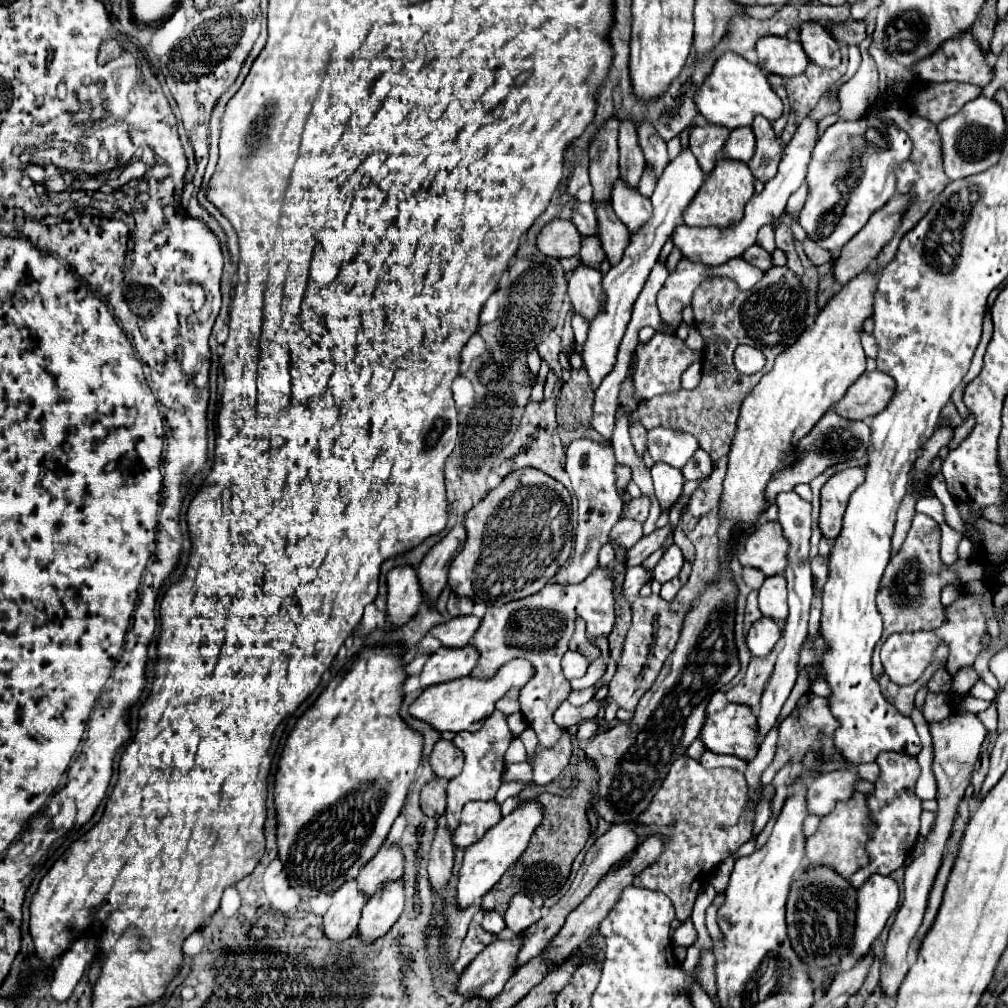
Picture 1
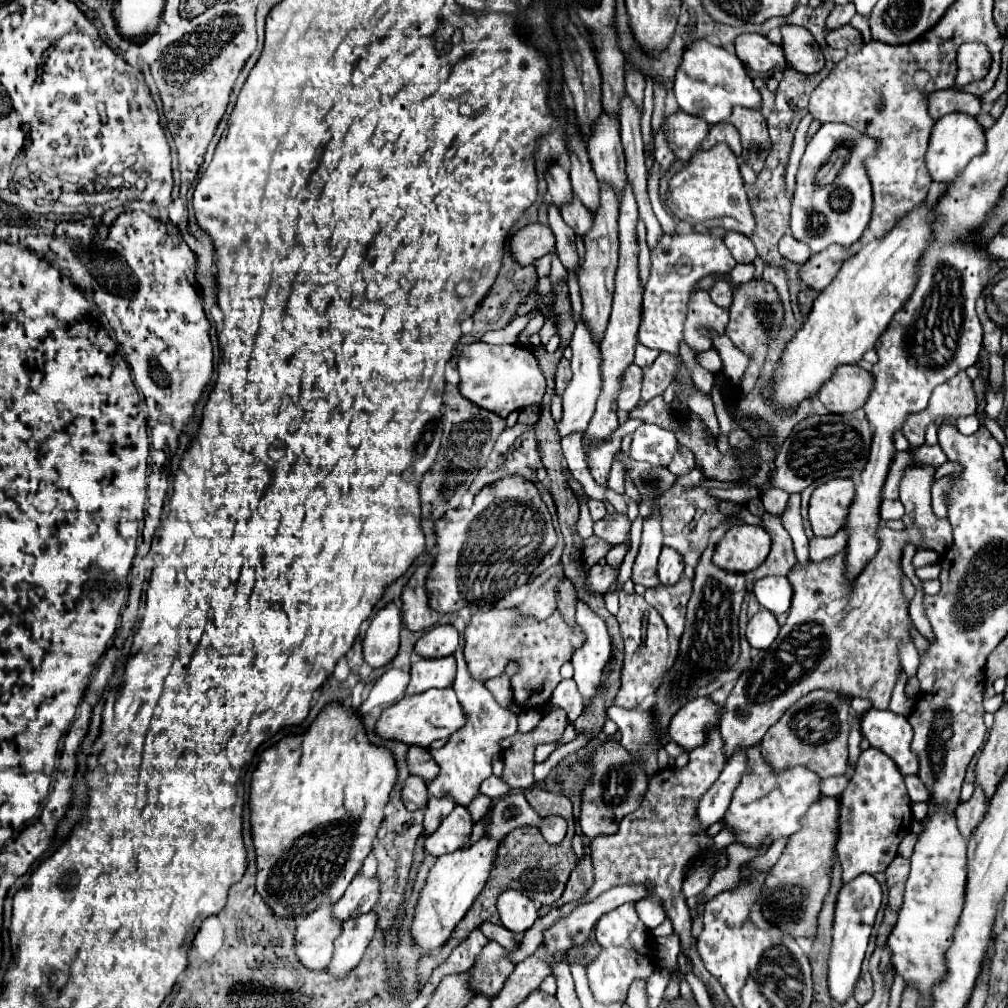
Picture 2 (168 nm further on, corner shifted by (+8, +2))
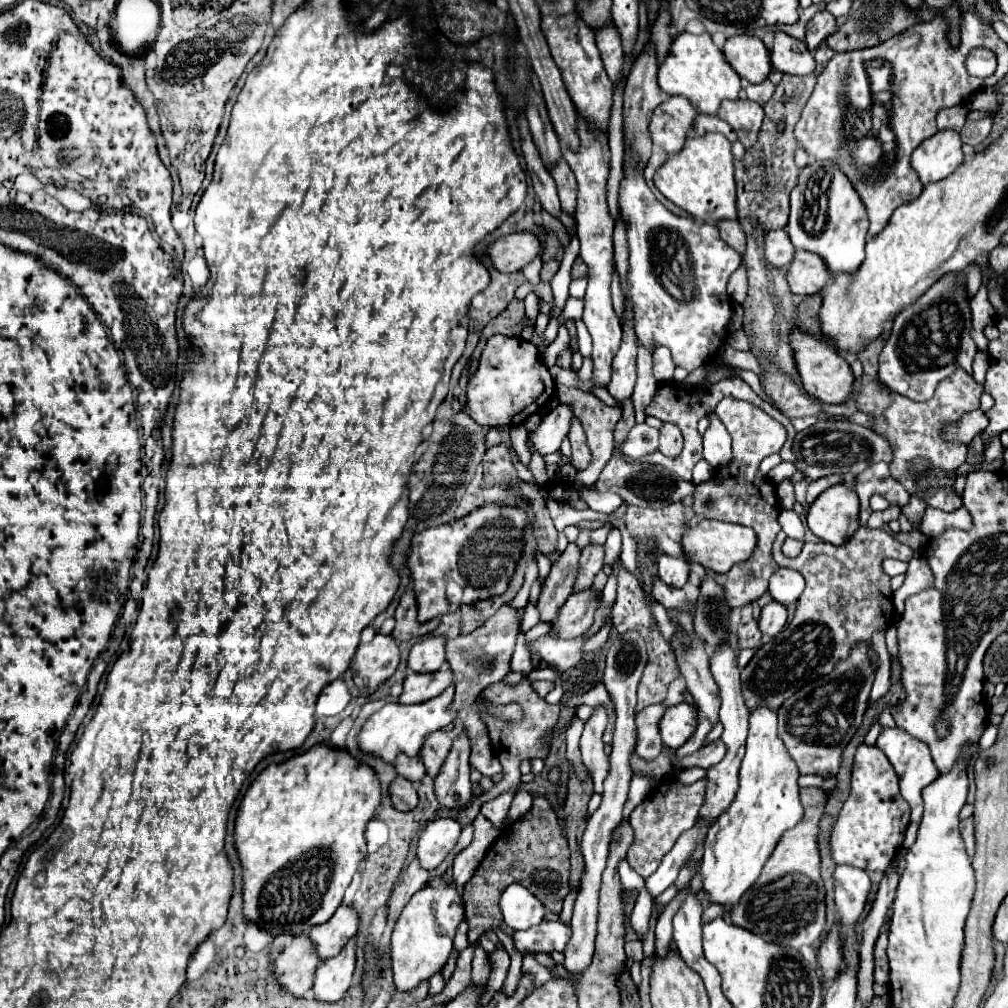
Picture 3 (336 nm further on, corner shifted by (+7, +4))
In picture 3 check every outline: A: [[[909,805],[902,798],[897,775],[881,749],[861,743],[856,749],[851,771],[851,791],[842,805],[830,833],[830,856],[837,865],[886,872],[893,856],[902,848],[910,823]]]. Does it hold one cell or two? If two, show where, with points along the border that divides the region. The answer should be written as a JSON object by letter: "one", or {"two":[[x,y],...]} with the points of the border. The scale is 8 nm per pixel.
{"A":"one"}

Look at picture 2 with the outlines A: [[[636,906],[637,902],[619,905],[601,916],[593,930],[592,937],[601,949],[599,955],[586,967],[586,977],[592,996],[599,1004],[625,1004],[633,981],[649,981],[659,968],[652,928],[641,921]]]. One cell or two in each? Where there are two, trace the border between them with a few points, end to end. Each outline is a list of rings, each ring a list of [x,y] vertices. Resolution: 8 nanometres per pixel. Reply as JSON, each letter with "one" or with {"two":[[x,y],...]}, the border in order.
{"A":"one"}

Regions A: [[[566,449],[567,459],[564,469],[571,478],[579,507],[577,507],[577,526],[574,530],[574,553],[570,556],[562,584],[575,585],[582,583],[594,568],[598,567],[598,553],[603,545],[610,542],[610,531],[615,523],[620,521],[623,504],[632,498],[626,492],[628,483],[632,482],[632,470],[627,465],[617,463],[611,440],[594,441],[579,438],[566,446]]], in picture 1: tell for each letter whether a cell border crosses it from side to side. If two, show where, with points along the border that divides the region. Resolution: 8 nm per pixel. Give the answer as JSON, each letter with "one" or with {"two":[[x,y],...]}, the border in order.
{"A":{"two":[[617,463],[614,469],[615,486],[618,495],[624,502]]}}

